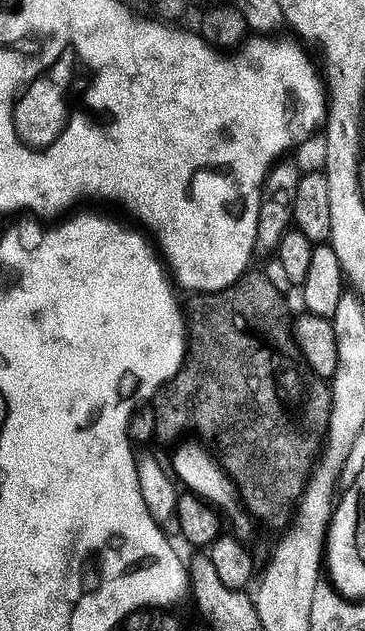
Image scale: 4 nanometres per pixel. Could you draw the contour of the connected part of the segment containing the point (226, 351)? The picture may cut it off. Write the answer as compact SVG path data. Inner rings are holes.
M247 273L236 284L223 291L215 291L213 293L202 293L188 303L188 350L186 352L186 362L182 365L182 371L168 385L170 395L163 394L161 396L162 404L156 407L158 417L157 438L174 439L178 441L183 438L185 431L191 431L191 436L197 437L203 444L212 446L213 454L216 456L230 480L234 482L234 486L238 488L238 494L241 502L244 504L245 510L249 512L255 520L258 519L262 523L267 523L272 530L282 533L289 528L294 513L298 509L299 503L302 502L302 494L306 492L306 486L309 485L311 474L316 466L316 460L320 455L320 444L326 439L326 431L330 427L330 410L334 404L334 396L332 387L325 379L316 378L313 371L306 366L302 351L298 347L298 343L294 339L292 330L292 318L286 312L286 303L283 292L276 289L276 285L272 285L272 281L268 281L265 273Z

